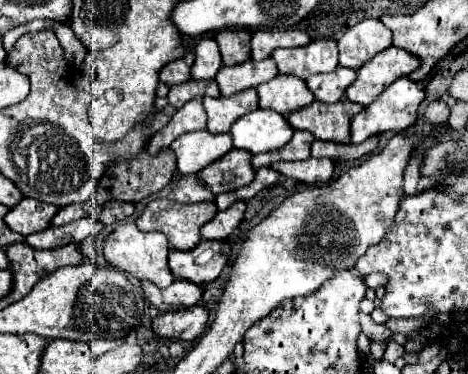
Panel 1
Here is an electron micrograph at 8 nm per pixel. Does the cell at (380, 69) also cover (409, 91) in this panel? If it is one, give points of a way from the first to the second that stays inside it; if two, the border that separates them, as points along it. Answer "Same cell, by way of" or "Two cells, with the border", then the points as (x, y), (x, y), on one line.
Two cells, with the border (364, 107), (370, 105), (398, 77), (408, 76)

